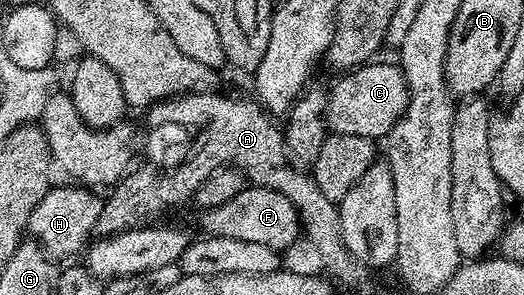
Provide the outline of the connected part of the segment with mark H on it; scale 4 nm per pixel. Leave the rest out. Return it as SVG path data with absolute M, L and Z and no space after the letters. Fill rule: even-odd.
M76 183L54 185L45 193L44 199L36 205L36 210L29 216L27 230L42 246L47 256L60 261L79 253L87 246L89 236L93 234L94 223L102 209L103 198L98 197L91 188Z

